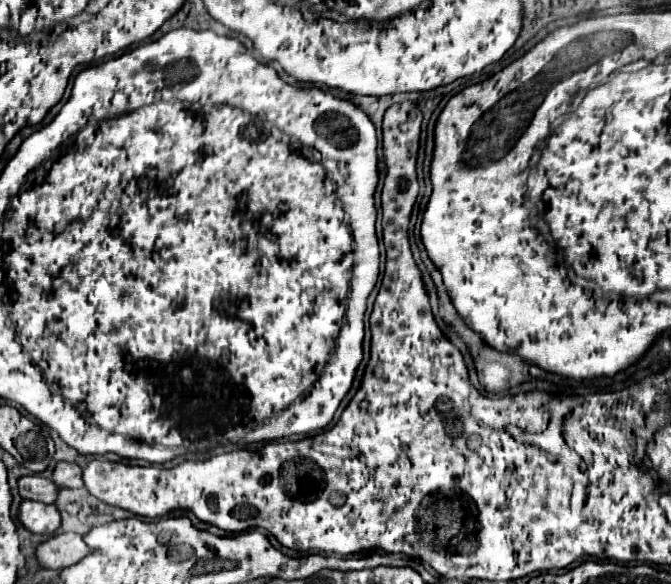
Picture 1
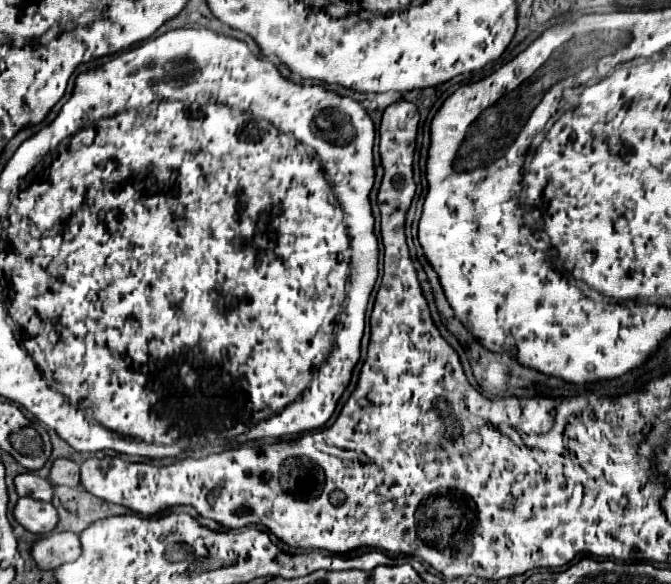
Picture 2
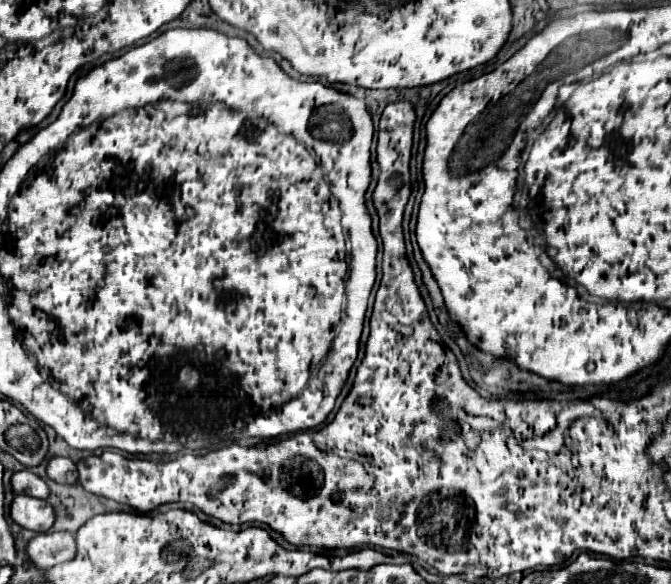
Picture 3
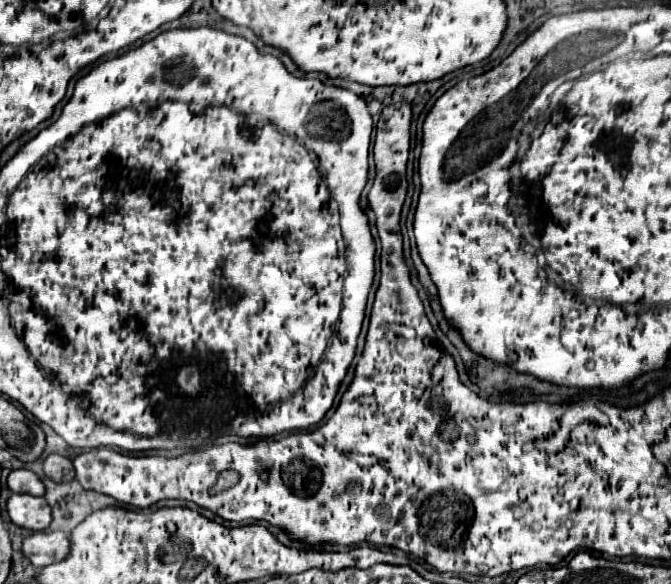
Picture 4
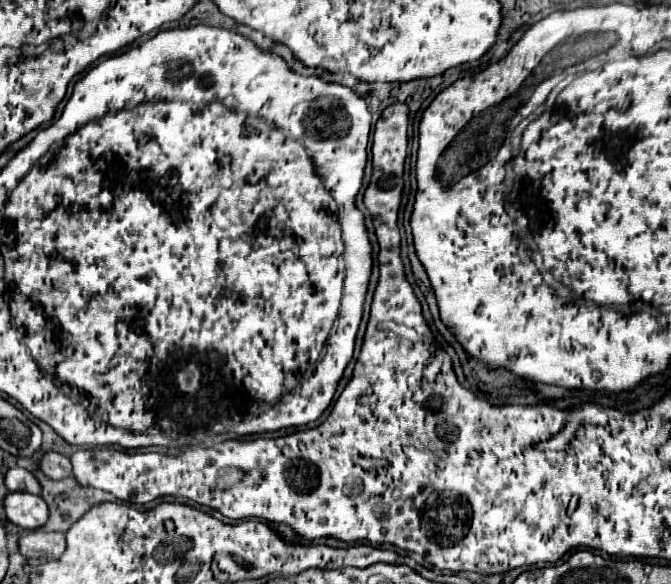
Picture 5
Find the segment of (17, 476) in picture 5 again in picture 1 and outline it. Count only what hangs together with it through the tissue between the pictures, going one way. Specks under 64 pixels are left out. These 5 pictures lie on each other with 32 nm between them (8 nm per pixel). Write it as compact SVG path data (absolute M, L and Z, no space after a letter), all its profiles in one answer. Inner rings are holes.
M38 474L32 476L22 476L18 478L18 492L22 498L30 498L30 500L38 500L44 504L54 504L56 500L56 484L52 480L46 480Z

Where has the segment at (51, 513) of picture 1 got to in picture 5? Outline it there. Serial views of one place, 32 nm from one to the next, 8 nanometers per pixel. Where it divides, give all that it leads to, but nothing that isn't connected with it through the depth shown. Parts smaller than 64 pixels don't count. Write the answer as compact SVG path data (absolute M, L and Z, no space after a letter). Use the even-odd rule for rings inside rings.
M8 492L4 498L4 510L12 524L30 530L40 528L48 518L46 502L30 492Z

